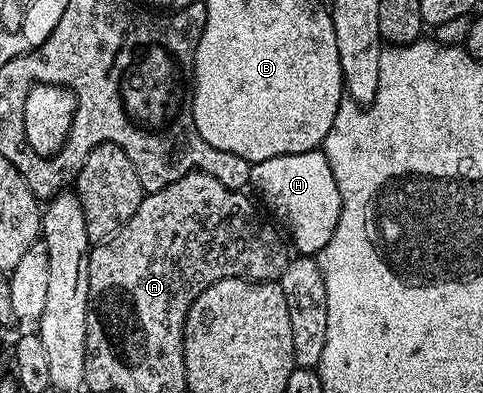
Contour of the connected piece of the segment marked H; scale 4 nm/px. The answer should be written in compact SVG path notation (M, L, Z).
M321 150L292 153L291 155L281 155L280 157L268 157L268 161L255 163L250 169L249 186L258 190L259 196L257 195L257 198L259 200L262 198L266 202L267 208L265 207L265 210L271 216L273 216L272 214L275 215L273 218L277 220L281 230L288 236L293 250L294 247L298 250L295 252L299 256L314 257L317 256L319 251L326 250L326 245L338 224L338 218L342 215L342 198L336 185L336 177L332 177L332 169Z

